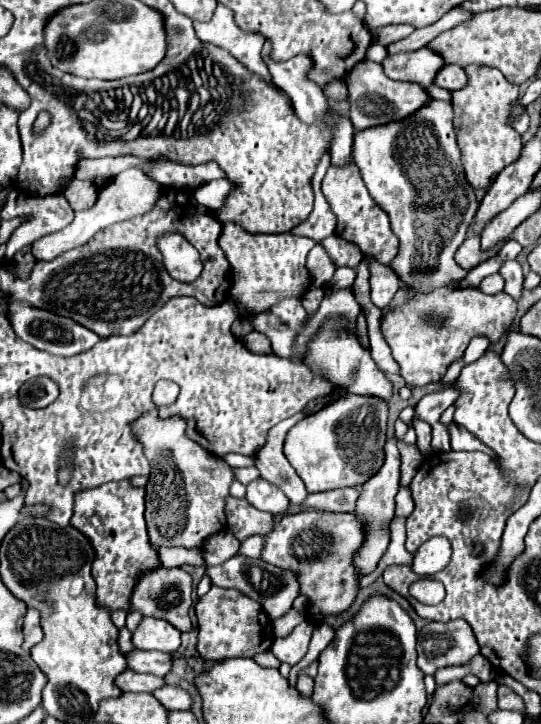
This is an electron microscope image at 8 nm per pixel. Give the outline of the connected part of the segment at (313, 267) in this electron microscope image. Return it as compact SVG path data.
M316 244L310 250L306 268L310 270L310 276L312 276L312 284L314 286L326 286L332 280L334 270L336 270L336 268L332 268L332 260L328 258L326 250L320 244Z

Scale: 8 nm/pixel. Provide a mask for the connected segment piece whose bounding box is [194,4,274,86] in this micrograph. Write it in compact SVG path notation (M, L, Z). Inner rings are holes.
M218 4L214 18L206 24L194 22L196 34L204 44L216 44L220 48L226 48L246 70L252 74L258 74L266 84L274 84L272 76L268 72L268 66L262 58L262 46L264 38L258 34L244 34L228 8Z

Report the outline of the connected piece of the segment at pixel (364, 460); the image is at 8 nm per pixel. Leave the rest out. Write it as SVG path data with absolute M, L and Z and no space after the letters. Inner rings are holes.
M348 394L322 410L302 418L284 442L284 456L302 478L308 492L326 492L346 486L362 486L384 462L388 402L378 396Z

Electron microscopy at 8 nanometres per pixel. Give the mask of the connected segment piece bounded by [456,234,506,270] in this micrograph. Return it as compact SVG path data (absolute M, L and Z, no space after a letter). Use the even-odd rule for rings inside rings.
M470 234L470 236L462 242L462 246L458 248L458 252L456 252L456 264L458 264L460 268L464 268L464 270L472 270L472 268L478 266L480 262L484 262L484 260L488 260L490 256L494 256L496 252L500 252L502 244L506 244L506 240L504 240L504 242L498 242L498 244L496 244L494 248L490 248L490 250L482 250L482 246L480 246L480 236L478 236L478 234Z

